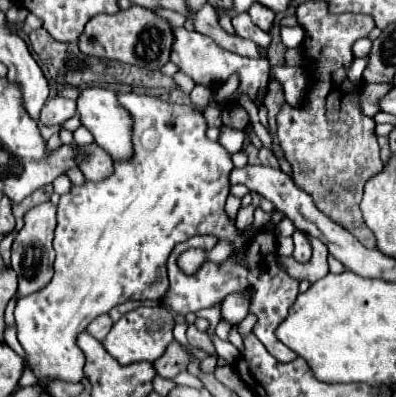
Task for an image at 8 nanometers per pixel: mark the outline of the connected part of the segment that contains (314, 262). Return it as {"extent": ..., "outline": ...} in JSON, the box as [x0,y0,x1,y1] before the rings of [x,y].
{"extent":[280,236,328,282],"outline":[[[308,236],[312,242],[312,258],[306,264],[298,264],[292,258],[282,258],[280,256],[280,264],[288,270],[288,274],[296,280],[308,280],[308,282],[316,282],[322,276],[328,274],[328,250],[320,240],[314,240],[312,236]]]}

